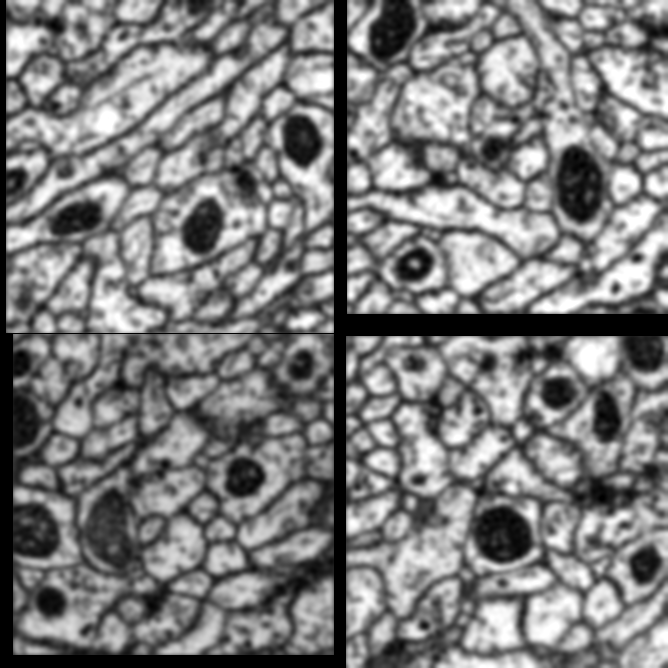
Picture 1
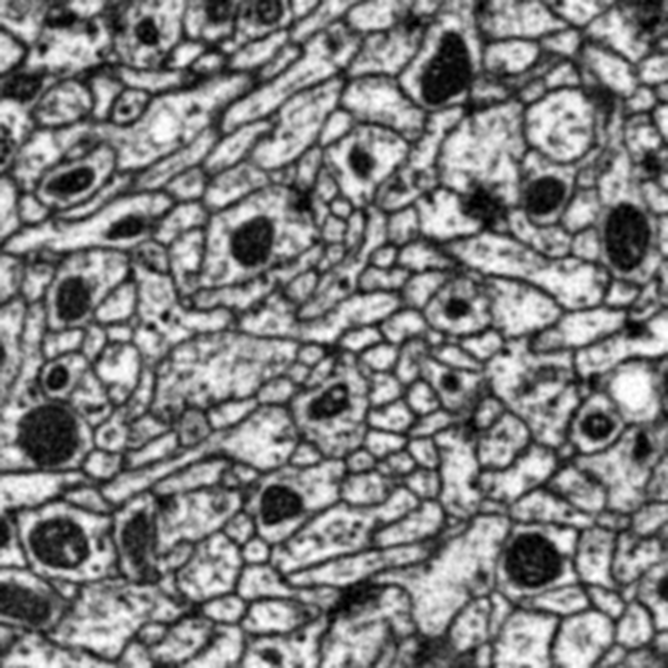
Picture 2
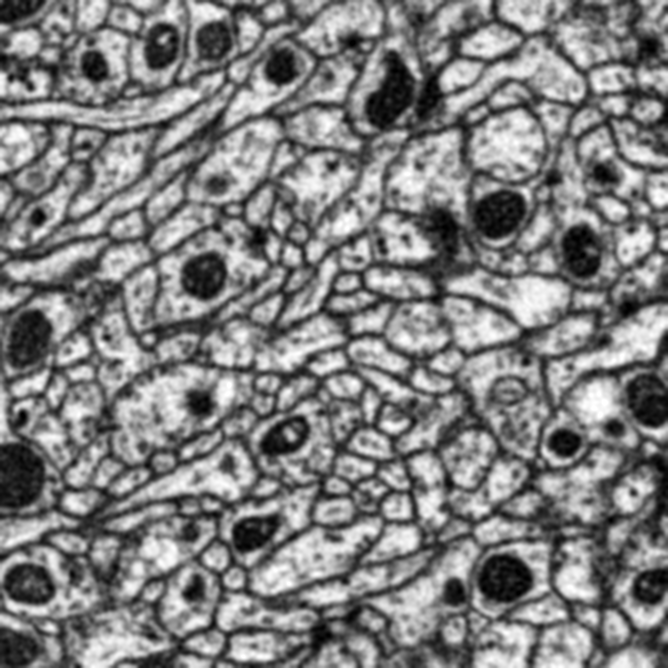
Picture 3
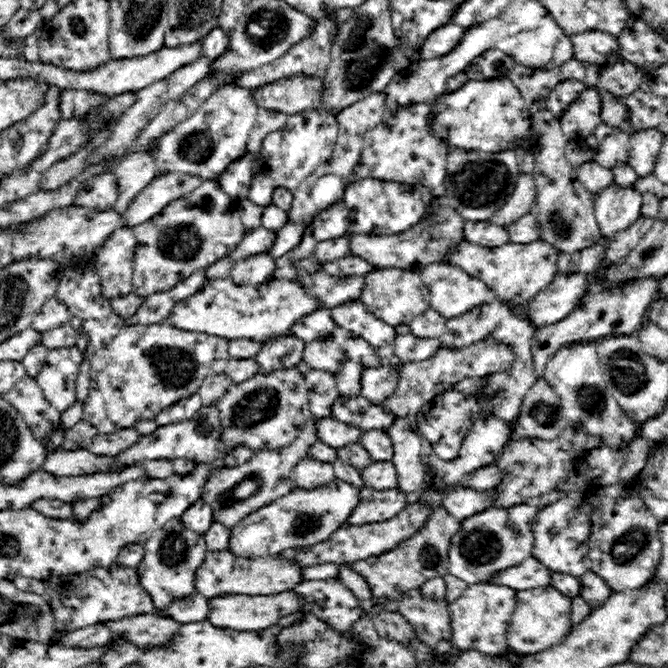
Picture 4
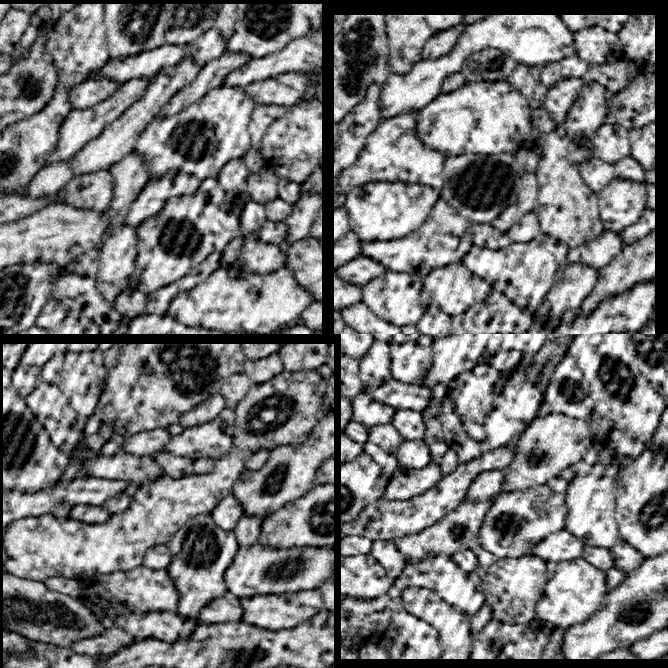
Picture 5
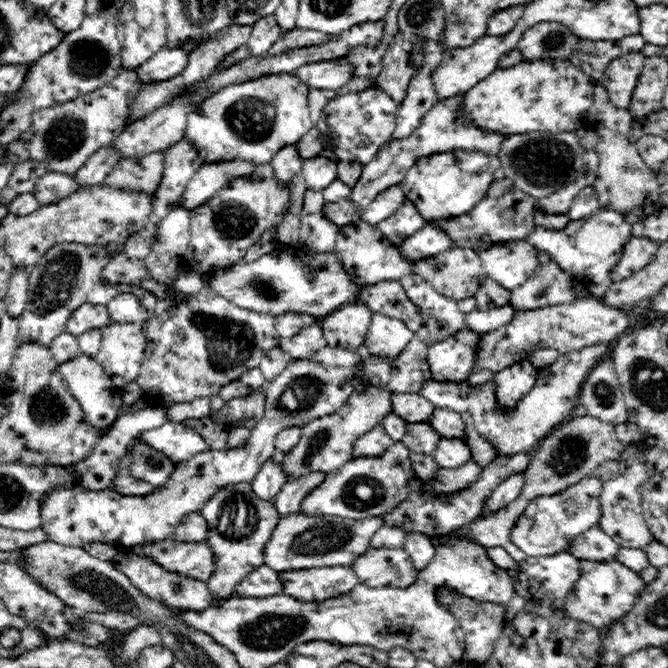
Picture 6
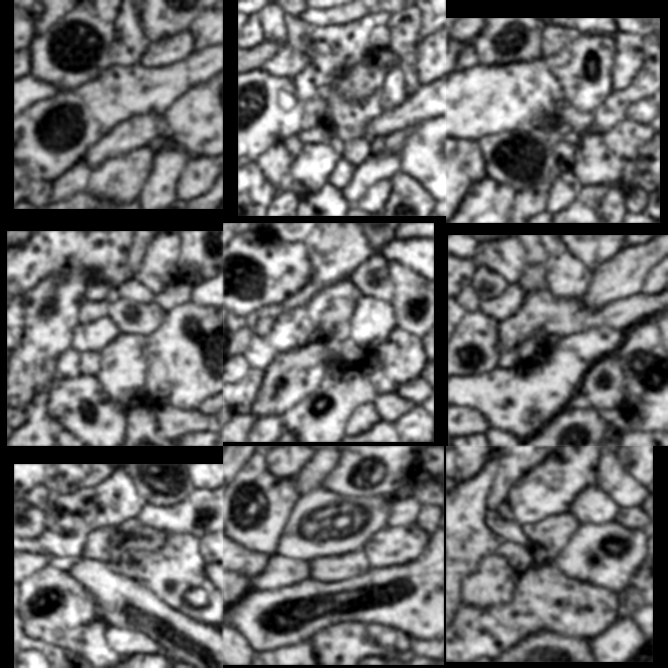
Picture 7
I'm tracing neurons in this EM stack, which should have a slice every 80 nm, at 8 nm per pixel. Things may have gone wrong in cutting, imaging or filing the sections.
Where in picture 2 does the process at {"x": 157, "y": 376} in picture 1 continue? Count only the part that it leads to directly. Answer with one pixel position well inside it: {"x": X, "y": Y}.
{"x": 192, "y": 430}

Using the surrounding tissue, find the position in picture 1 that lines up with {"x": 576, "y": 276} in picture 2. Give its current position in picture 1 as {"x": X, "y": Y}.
{"x": 533, "y": 226}

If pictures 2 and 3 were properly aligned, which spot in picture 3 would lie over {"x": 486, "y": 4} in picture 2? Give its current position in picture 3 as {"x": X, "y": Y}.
{"x": 428, "y": 25}

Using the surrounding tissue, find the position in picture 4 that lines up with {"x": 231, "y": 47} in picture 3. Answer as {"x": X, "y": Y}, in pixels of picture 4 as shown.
{"x": 210, "y": 12}

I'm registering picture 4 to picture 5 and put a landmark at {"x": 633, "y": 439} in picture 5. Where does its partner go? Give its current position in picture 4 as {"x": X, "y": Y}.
{"x": 610, "y": 465}

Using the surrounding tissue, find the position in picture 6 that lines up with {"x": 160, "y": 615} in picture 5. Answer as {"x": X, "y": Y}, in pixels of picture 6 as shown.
{"x": 188, "y": 587}

